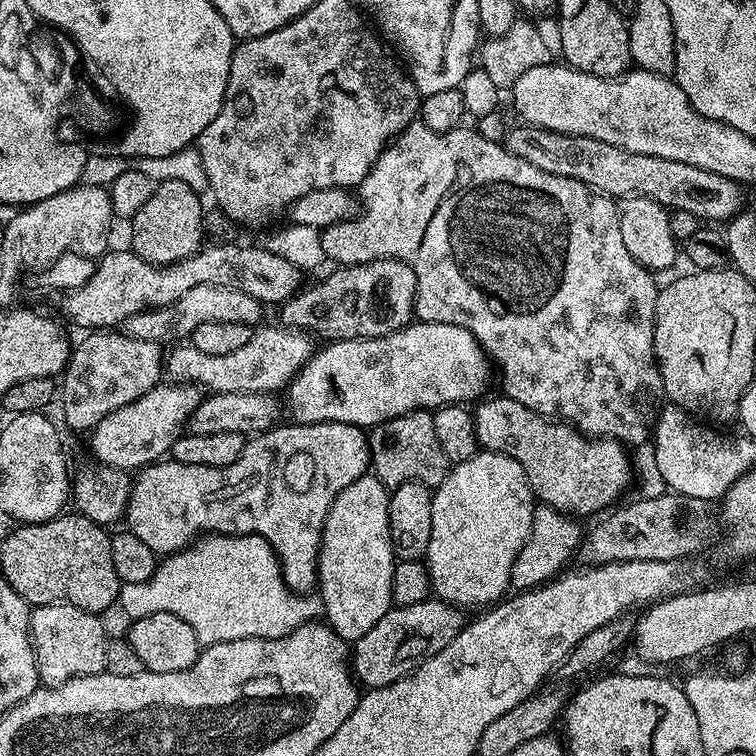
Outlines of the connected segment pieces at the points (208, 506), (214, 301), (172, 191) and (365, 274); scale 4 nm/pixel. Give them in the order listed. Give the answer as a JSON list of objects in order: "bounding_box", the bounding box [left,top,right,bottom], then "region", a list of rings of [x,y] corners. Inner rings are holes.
[{"bounding_box":[126,422,370,594],"region":[[[284,422],[269,432],[253,435],[245,443],[238,462],[225,468],[186,466],[163,458],[139,469],[132,481],[126,513],[127,531],[138,534],[150,550],[158,554],[181,552],[201,535],[261,536],[274,551],[284,570],[284,582],[297,594],[308,594],[318,584],[320,539],[326,514],[346,486],[365,475],[370,468],[368,437],[365,429],[342,422],[297,424]]]},{"bounding_box":[122,286,262,346],"region":[[[194,286],[194,290],[186,290],[182,298],[166,306],[136,312],[130,319],[124,321],[122,328],[134,338],[146,338],[148,342],[168,346],[173,342],[187,341],[194,334],[194,330],[198,330],[198,326],[206,326],[206,322],[259,325],[261,323],[260,311],[262,311],[260,301],[250,298],[250,294],[242,290],[234,290],[234,286]],[[171,340],[176,341],[171,342]]]},{"bounding_box":[130,181,204,264],"region":[[[159,181],[150,198],[130,221],[132,244],[130,250],[151,264],[173,264],[199,252],[204,240],[204,204],[201,193],[190,190],[186,182]]]},{"bounding_box":[278,260,416,342],"region":[[[375,260],[369,264],[350,264],[347,266],[337,267],[336,272],[329,274],[325,280],[320,280],[317,284],[312,284],[305,287],[303,290],[296,292],[283,304],[279,305],[278,312],[280,312],[279,323],[285,328],[298,328],[309,334],[315,334],[317,337],[325,336],[325,341],[331,342],[334,340],[365,340],[366,338],[378,338],[379,336],[388,336],[392,332],[396,332],[400,328],[406,328],[413,323],[414,313],[416,312],[416,275],[414,270],[406,262],[401,260]]]}]

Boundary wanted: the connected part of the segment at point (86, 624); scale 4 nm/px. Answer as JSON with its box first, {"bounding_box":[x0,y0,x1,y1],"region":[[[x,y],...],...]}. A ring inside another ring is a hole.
{"bounding_box":[29,604,109,688],"region":[[[38,604],[31,609],[29,633],[32,638],[32,649],[36,655],[36,665],[41,685],[56,688],[59,684],[70,682],[79,676],[93,676],[106,669],[106,646],[109,633],[104,633],[104,624],[99,615],[87,612],[73,604]]]}

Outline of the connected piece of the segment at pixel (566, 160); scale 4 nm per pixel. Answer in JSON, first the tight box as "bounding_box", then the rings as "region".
{"bounding_box":[503,126,745,222],"region":[[[531,126],[519,127],[507,129],[503,145],[510,154],[526,158],[530,166],[538,166],[538,170],[546,170],[546,174],[574,178],[603,195],[613,198],[645,196],[658,202],[663,208],[686,210],[701,222],[727,222],[745,207],[745,189],[735,180],[722,178],[722,174],[710,174],[710,170],[686,166],[686,162],[670,162],[670,158],[630,154],[630,150],[618,150],[618,146],[610,146],[610,142],[598,142],[598,138],[562,134]]]}

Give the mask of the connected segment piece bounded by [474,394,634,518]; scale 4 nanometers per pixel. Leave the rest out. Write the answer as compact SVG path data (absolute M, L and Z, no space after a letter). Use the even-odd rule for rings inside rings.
M503 394L488 399L481 399L474 408L476 443L481 449L505 452L514 458L518 466L522 466L533 497L541 505L585 518L611 509L617 503L615 500L627 490L628 483L634 480L629 449L619 440L585 436L572 425L553 422Z

